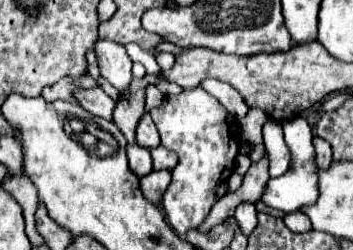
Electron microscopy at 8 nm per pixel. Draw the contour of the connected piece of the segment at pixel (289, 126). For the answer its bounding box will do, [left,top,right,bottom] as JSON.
[260,117,318,213]

